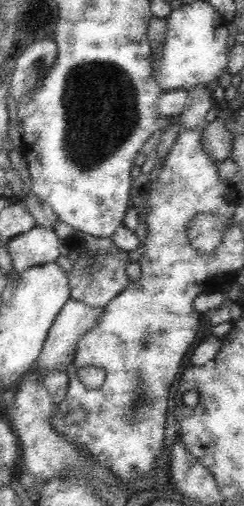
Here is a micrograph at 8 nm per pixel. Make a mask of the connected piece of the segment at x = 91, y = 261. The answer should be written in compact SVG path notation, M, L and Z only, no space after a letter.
M118 248L117 253L100 253L77 258L72 264L71 271L65 272L69 279L70 298L87 303L93 308L102 309L109 300L115 298L119 292L123 292L132 281L125 273L125 268L129 263L128 257L123 257L121 252L123 251Z

